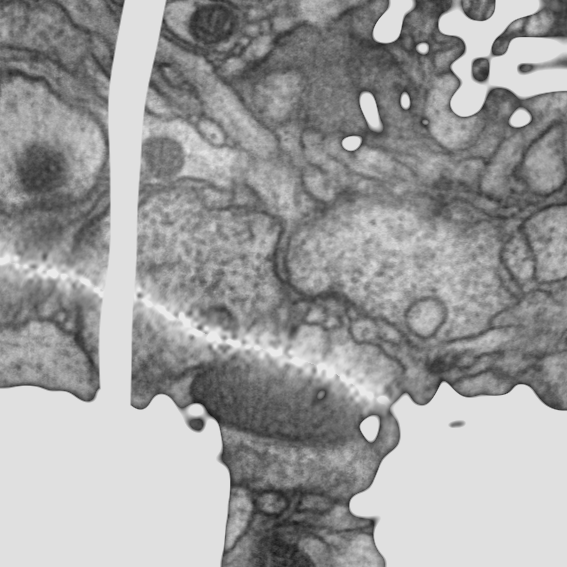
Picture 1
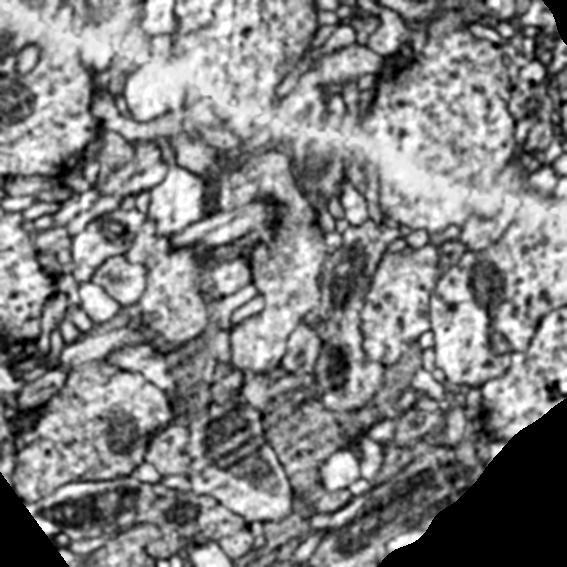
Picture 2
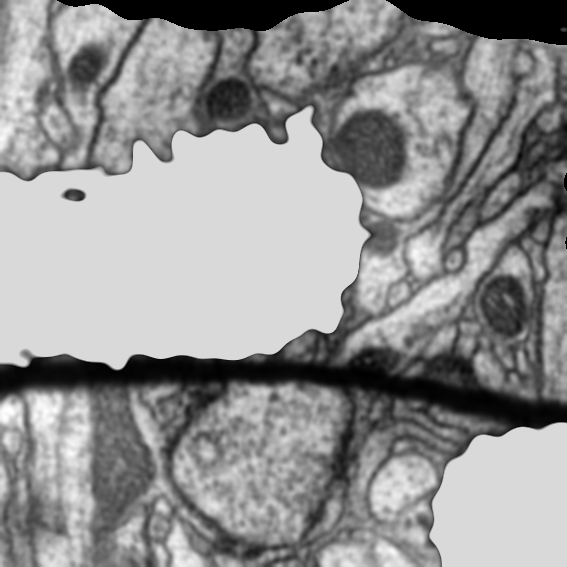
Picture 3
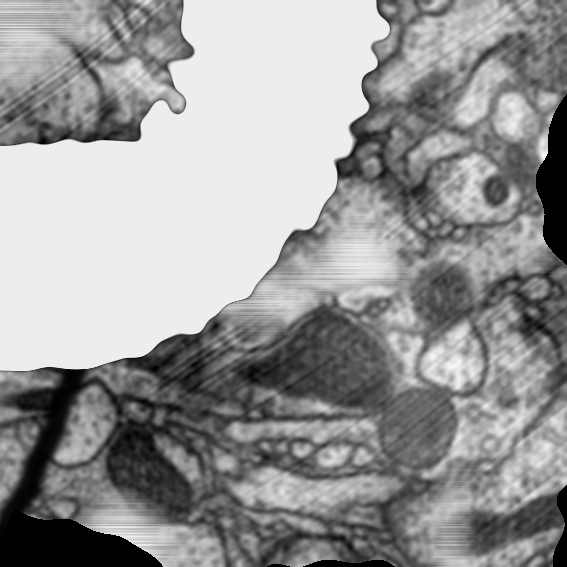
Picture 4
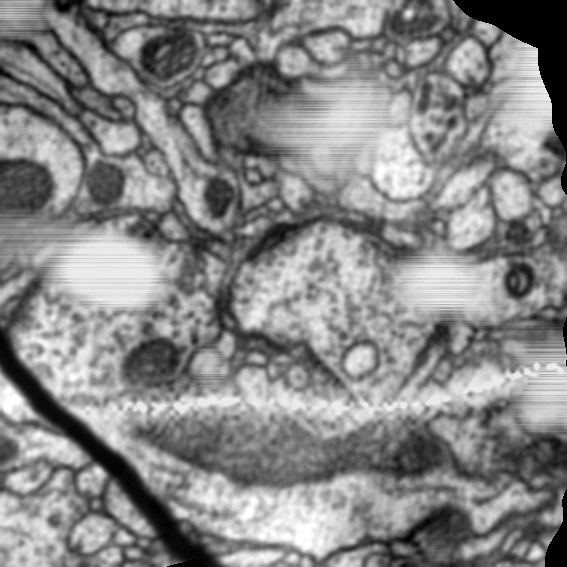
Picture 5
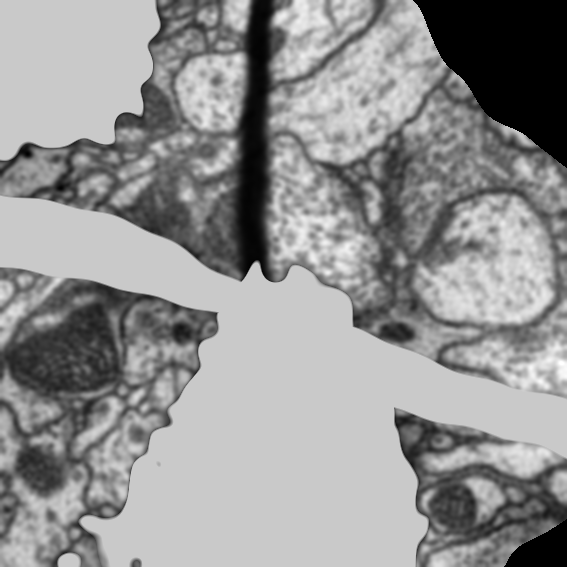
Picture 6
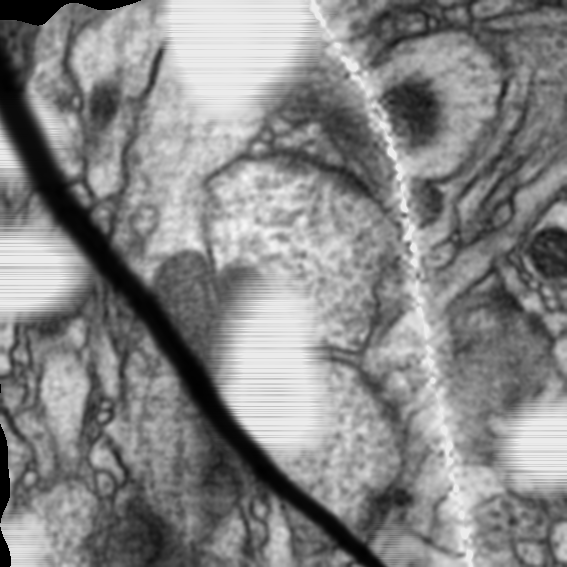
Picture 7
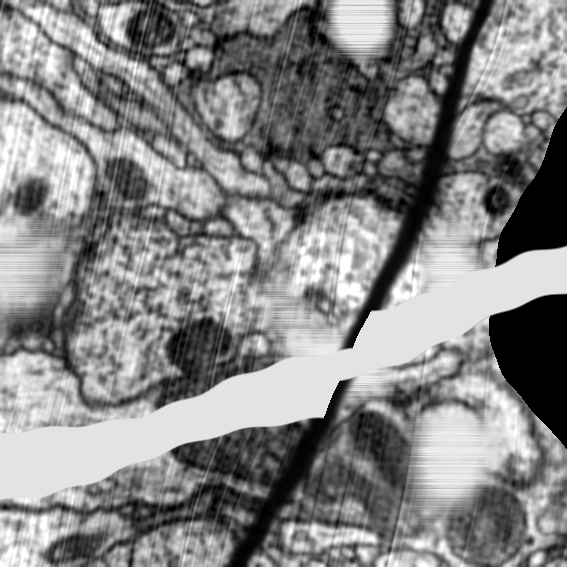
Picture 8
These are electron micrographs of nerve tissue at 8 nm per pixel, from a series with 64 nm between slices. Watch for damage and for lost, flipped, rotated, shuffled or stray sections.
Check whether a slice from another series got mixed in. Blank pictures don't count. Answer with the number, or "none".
2

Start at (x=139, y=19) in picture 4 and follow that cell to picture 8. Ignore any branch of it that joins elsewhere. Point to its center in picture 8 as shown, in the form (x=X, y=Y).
(x=116, y=87)

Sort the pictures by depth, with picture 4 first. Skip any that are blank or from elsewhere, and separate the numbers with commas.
4, 6, 8, 1, 7, 5, 3

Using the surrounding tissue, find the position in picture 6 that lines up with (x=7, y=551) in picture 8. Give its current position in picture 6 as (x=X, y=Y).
(x=324, y=7)

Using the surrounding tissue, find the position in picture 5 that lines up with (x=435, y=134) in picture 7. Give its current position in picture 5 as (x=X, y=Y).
(x=36, y=170)

